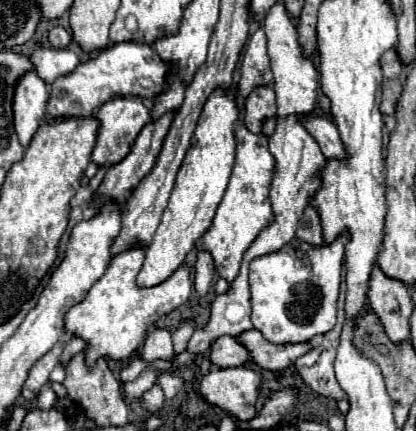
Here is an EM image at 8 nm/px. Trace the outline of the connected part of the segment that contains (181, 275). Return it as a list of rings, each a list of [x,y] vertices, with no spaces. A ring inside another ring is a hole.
[[[137,242],[133,248],[117,254],[111,260],[107,272],[91,286],[87,296],[79,304],[75,304],[65,316],[65,328],[73,336],[81,336],[87,342],[85,354],[89,364],[95,364],[97,358],[125,360],[133,356],[143,344],[149,326],[155,324],[155,320],[159,320],[161,316],[175,310],[177,306],[185,304],[189,298],[193,282],[187,264],[179,266],[179,270],[175,270],[175,274],[171,274],[171,278],[167,278],[167,282],[161,282],[159,286],[137,286],[135,278],[141,270],[145,250],[147,248]]]

